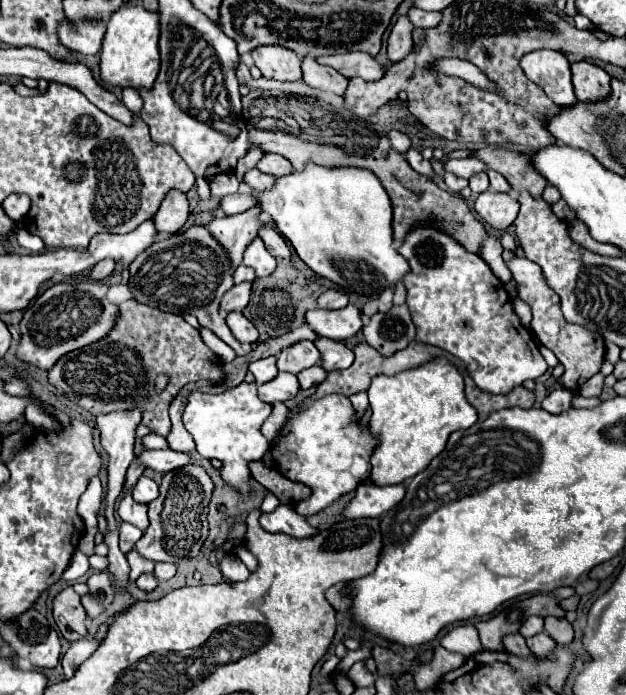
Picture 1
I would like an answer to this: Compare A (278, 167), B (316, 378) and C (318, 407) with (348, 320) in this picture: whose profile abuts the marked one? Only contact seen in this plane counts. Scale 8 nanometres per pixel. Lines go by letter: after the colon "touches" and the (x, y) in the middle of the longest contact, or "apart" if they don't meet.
A: apart
B: apart
C: apart

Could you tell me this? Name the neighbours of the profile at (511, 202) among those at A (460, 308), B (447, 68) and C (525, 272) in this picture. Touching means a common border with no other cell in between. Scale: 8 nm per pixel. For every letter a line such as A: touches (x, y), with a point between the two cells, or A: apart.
A: apart
B: apart
C: apart

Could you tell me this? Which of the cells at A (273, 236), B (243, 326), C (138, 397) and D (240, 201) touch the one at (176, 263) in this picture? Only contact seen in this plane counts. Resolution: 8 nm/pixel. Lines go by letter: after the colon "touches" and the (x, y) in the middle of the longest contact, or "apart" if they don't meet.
A: apart
B: touches (232, 332)
C: touches (155, 307)
D: apart

